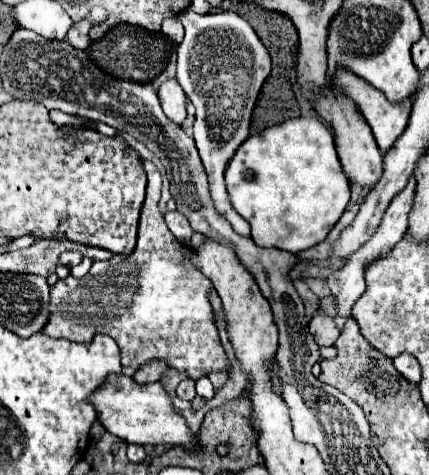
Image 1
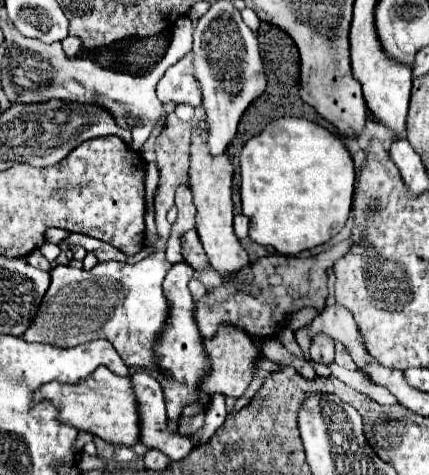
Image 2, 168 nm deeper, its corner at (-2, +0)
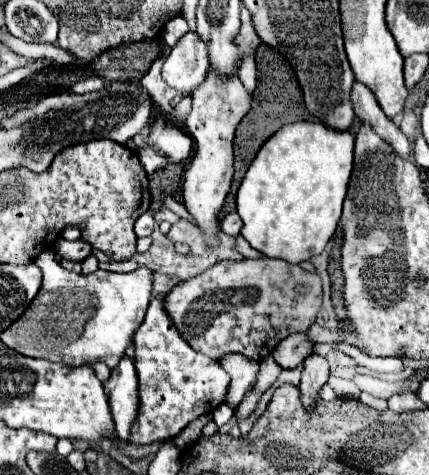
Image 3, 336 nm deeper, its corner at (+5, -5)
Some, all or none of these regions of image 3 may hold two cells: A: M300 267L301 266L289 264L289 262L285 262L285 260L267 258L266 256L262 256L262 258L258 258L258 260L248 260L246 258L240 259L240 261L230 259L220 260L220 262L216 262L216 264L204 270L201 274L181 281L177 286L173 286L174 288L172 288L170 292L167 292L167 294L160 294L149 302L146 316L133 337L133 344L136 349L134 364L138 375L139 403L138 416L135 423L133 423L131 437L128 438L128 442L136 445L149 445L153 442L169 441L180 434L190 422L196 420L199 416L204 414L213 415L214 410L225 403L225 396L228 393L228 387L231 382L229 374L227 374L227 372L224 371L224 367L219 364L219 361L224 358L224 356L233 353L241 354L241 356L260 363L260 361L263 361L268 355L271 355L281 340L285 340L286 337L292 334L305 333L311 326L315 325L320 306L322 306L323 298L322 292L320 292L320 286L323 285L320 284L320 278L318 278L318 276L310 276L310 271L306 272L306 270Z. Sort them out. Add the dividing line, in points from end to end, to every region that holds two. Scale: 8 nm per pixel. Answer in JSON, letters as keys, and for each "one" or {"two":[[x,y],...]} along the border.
{"A":{"two":[[165,294],[162,302],[163,310],[179,335],[193,349],[218,361]]}}

